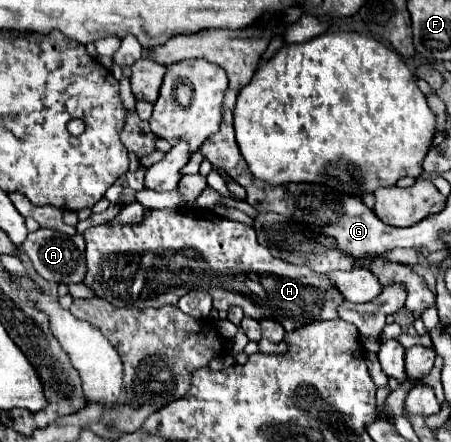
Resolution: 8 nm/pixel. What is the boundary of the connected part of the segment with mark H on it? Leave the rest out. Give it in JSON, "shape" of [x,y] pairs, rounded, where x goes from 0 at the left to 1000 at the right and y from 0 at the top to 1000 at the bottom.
{"shape":[[[330,473],[317,500],[295,509],[211,509],[188,527],[193,545],[193,618],[184,640],[211,663],[211,672],[242,681],[255,695],[326,699],[392,690],[392,681],[424,654],[450,654],[468,663],[477,699],[534,695],[548,717],[610,722],[632,749],[650,749],[690,726],[725,726],[747,717],[747,695],[761,686],[761,667],[729,640],[721,622],[610,586],[596,568],[570,550],[565,523],[530,500],[490,495],[472,477],[455,473]]]}

